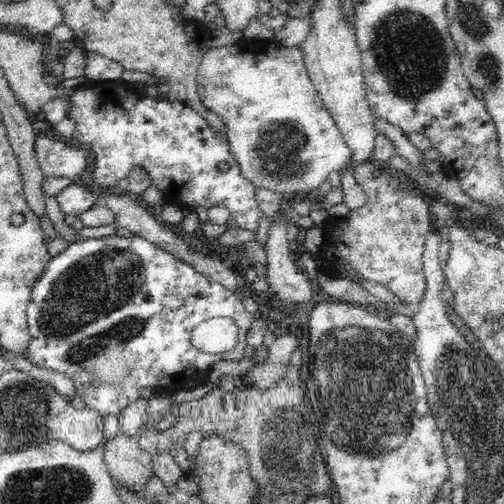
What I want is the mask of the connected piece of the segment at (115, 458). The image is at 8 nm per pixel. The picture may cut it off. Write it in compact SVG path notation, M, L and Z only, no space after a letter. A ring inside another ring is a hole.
M118 434L104 443L103 457L112 478L118 479L122 487L135 494L140 489L146 492L146 486L153 482L151 454L139 447L135 436Z

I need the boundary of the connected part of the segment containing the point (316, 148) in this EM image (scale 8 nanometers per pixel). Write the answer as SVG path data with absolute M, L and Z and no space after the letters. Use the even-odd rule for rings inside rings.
M241 38L234 45L210 47L206 51L206 54L202 57L202 62L198 67L196 76L200 101L202 101L202 104L207 110L214 112L214 114L220 118L220 121L224 123L225 133L228 137L228 143L230 143L230 151L232 151L234 159L238 161L241 173L246 179L250 179L250 182L256 187L264 187L272 190L272 192L280 193L281 195L288 195L292 196L292 198L309 201L314 197L320 185L327 180L330 172L333 170L343 172L346 169L350 158L352 158L352 149L350 149L350 146L346 145L346 140L342 137L342 132L338 129L338 125L336 125L336 121L334 121L334 116L330 114L329 110L324 106L324 103L322 103L320 94L318 94L314 82L312 82L312 79L309 77L306 70L305 54L302 53L302 46L299 44L288 47L274 40L267 40L266 48L254 50L254 48L246 48L246 43L247 40Z

